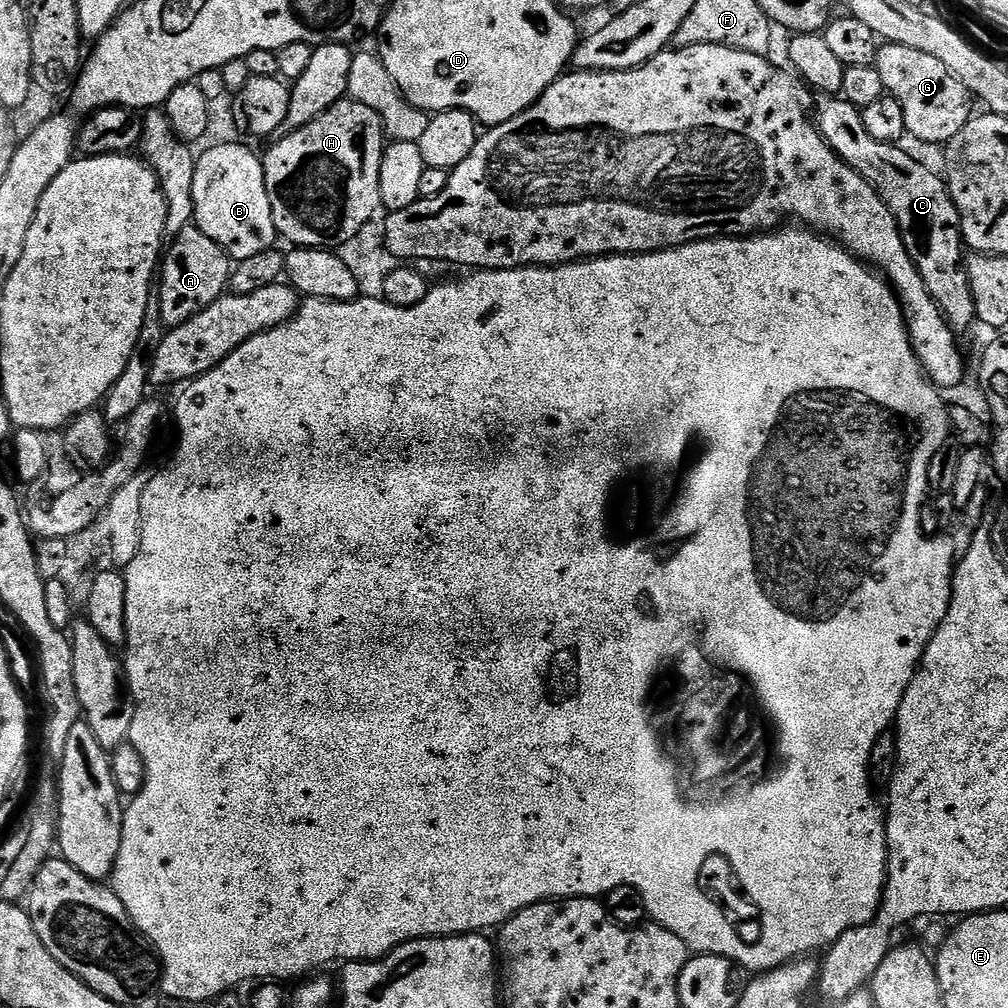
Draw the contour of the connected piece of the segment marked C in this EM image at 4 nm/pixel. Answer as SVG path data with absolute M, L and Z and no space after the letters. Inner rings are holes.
M821 95L819 99L814 104L814 123L819 128L820 135L835 150L838 158L842 158L842 162L846 162L854 171L862 174L862 178L866 178L870 186L874 186L882 202L892 211L896 224L900 227L900 237L904 239L908 257L915 262L916 269L922 274L922 282L926 282L926 290L930 290L937 306L944 311L948 323L956 330L973 323L976 320L976 307L966 267L966 245L964 235L960 233L958 206L950 194L945 177L939 171L936 173L934 169L927 168L922 161L915 160L899 143L875 141L863 125L861 109L854 107L848 100L826 95Z

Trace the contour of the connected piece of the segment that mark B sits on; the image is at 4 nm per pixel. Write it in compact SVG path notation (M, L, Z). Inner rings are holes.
M240 142L233 144L212 144L204 153L199 153L194 170L193 202L195 210L195 227L206 234L206 238L214 238L218 246L233 261L254 258L254 254L262 254L262 250L273 247L278 237L274 226L274 214L270 210L270 194L266 194L266 178L264 162L259 155L255 156Z

